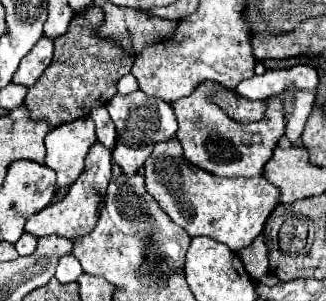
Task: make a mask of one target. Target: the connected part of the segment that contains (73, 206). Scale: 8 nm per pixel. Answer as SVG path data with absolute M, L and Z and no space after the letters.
M97 141L97 143L91 145L91 149L87 153L83 177L79 177L69 187L69 193L61 203L51 203L51 205L47 205L47 209L31 215L25 223L25 231L33 237L61 235L61 237L67 237L67 239L77 239L77 237L91 233L95 223L97 223L99 209L101 209L103 197L105 197L105 189L107 189L109 179L111 179L111 151Z

